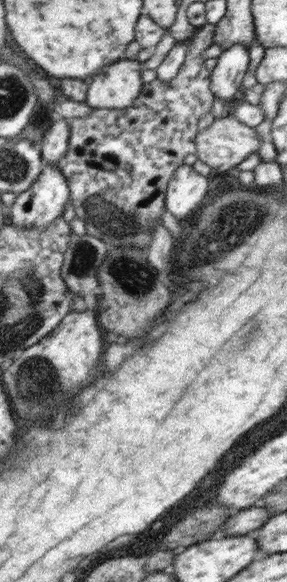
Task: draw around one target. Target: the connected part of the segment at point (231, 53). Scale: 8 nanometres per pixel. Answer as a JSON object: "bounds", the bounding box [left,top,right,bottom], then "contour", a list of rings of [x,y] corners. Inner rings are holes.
{"bounds":[209,44,250,102],"contour":[[[234,44],[222,51],[209,77],[209,90],[214,98],[228,102],[239,96],[242,76],[250,62],[248,51],[240,44]]]}

